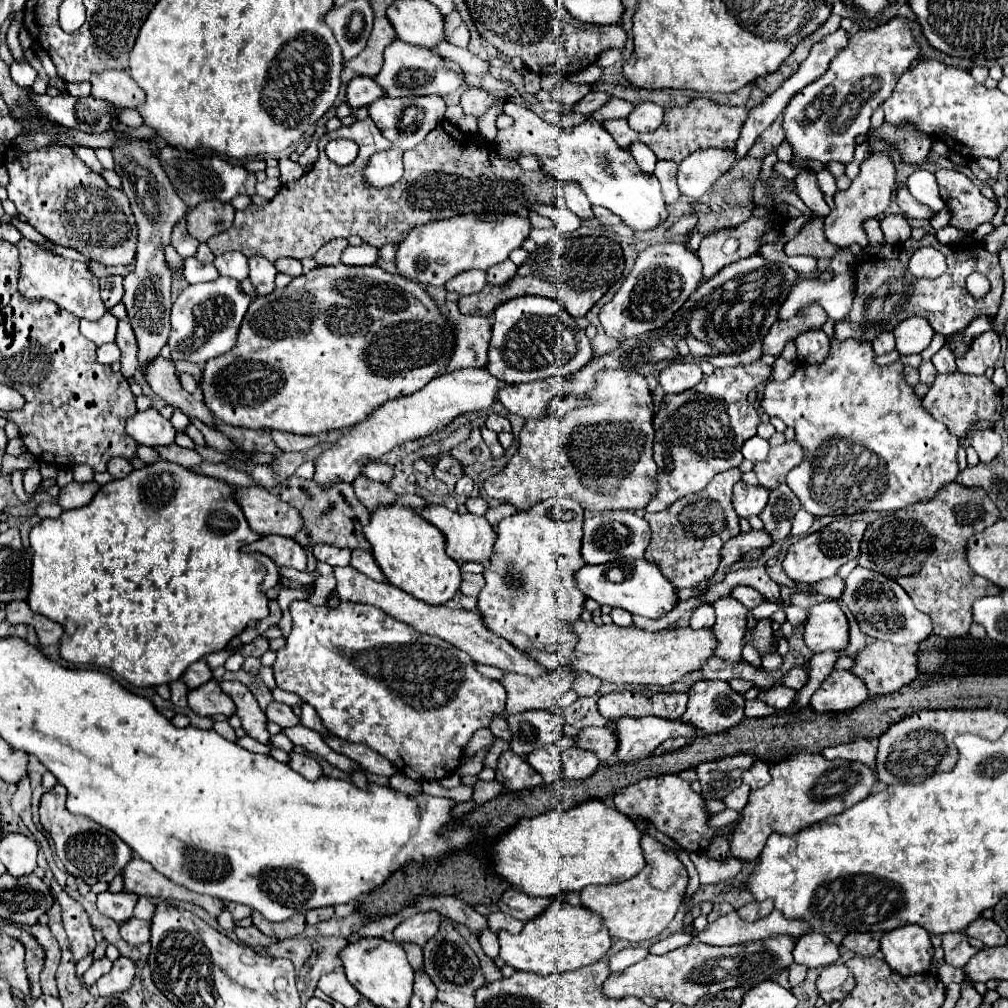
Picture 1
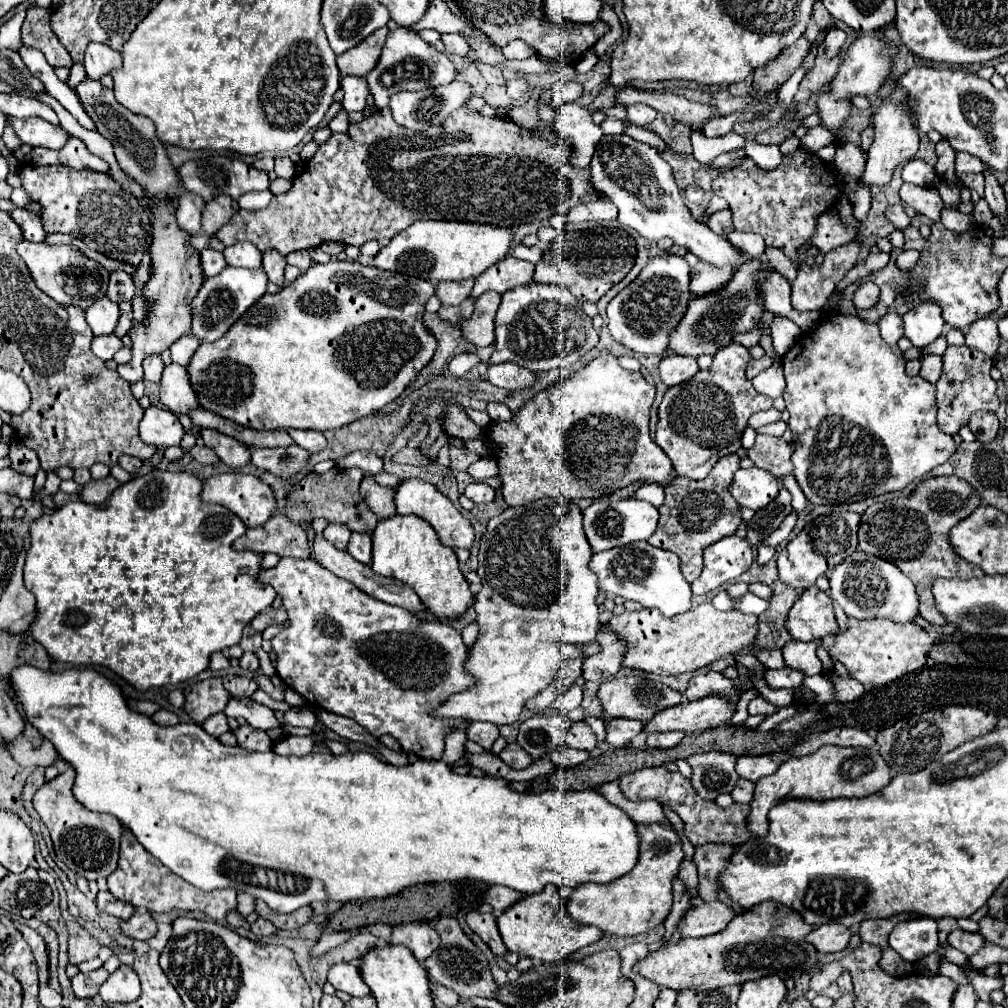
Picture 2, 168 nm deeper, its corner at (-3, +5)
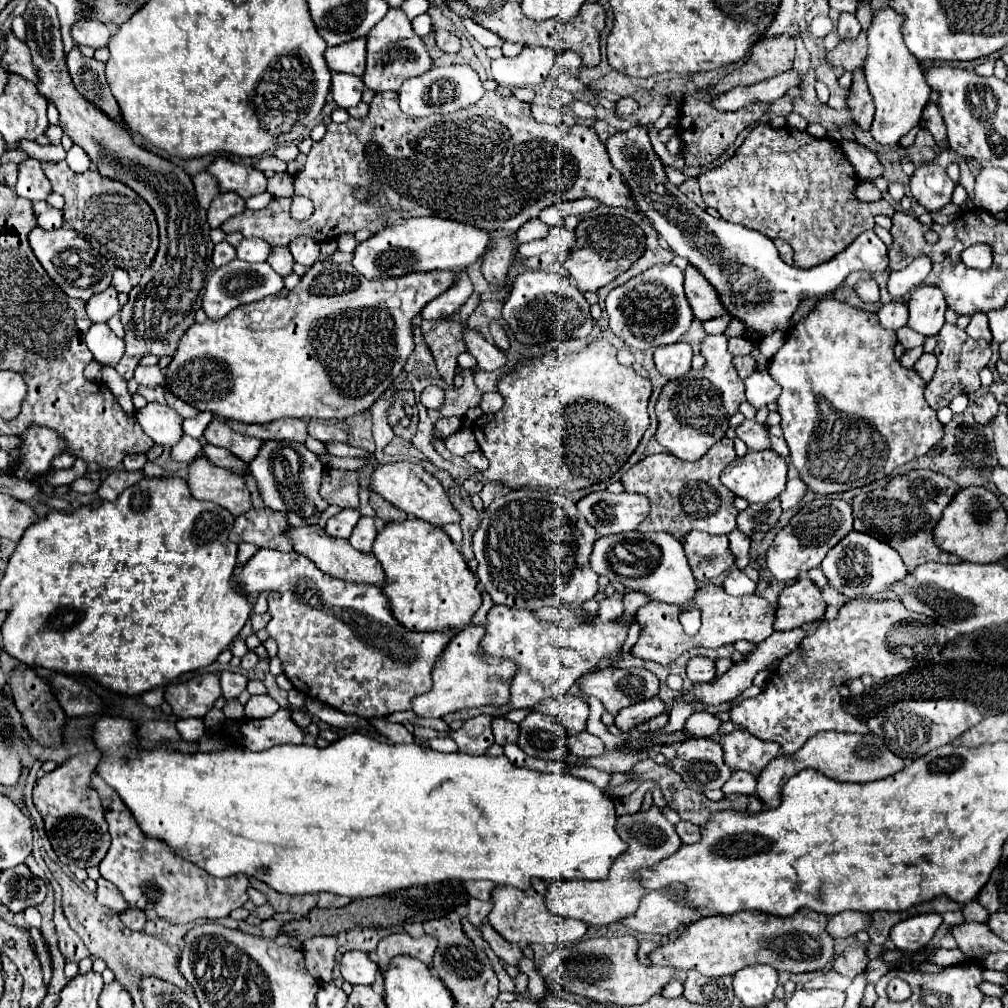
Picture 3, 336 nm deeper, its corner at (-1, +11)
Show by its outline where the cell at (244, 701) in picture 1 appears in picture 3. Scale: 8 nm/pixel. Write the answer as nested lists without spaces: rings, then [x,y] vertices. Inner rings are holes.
[[[224,670],[220,674],[220,684],[222,684],[222,694],[226,700],[232,700],[236,698],[242,690],[246,690],[246,682],[248,678],[238,674],[238,672],[230,672],[230,670]]]

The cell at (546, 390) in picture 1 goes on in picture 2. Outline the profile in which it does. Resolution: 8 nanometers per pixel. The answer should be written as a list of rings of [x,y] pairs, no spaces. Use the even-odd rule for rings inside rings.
[[[492,364],[488,368],[488,382],[504,390],[526,390],[536,384],[536,376],[518,364]]]

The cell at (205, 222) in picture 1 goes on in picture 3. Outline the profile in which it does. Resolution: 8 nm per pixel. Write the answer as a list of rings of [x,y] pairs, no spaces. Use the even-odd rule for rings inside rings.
[[[222,192],[218,194],[210,208],[208,208],[208,222],[210,222],[210,228],[220,228],[224,220],[228,220],[230,216],[236,216],[240,214],[242,210],[246,210],[246,204],[244,200],[234,194],[234,192]]]

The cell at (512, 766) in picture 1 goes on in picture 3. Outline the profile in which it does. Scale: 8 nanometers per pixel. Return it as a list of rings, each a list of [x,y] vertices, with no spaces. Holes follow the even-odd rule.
[[[494,718],[492,720],[492,732],[494,732],[494,738],[500,746],[504,744],[510,744],[510,742],[516,742],[518,738],[518,724],[506,720],[506,718]]]

